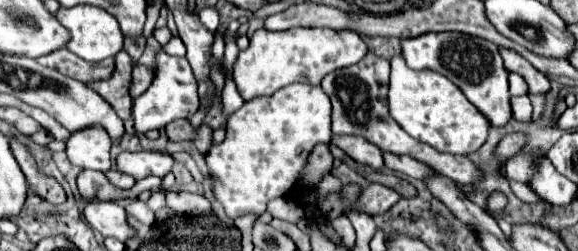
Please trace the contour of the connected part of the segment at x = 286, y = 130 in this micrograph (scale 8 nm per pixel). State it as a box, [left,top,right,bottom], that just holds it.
[205,84,341,220]

